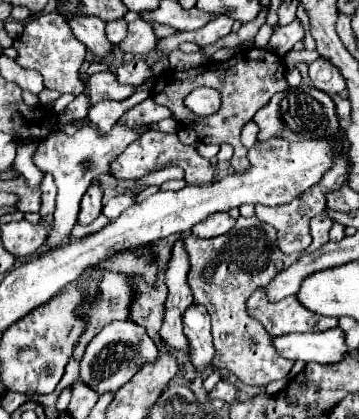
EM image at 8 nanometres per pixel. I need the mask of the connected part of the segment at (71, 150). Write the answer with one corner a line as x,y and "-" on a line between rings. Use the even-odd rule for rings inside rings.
88,117
82,121
78,131
68,137
64,133
54,133
54,137
50,137
50,141
40,141
36,153
34,153
34,163
46,173
52,173
56,187
58,187
58,197
56,197
56,211
54,211
54,227
48,233
46,239
46,251
56,249
58,245
64,245
66,241
70,241
70,231
76,225
78,219
78,211
80,211
80,199
86,193
86,189
90,187
92,179
100,173
108,173
108,165
110,161
114,161
114,157
118,157
126,145
138,141
144,131
138,125
114,125
112,131
104,137
98,137
94,133
94,129
90,127
-
82,157
90,157
90,169
82,169

